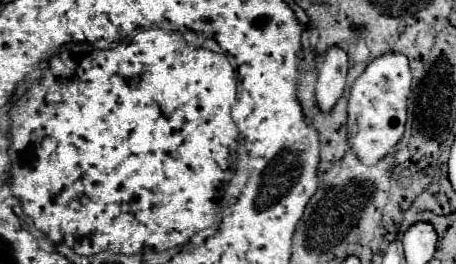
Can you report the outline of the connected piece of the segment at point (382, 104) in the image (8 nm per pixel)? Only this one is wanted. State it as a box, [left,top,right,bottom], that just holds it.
[349,53,411,165]

